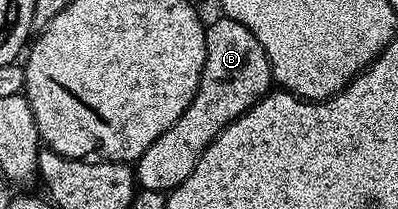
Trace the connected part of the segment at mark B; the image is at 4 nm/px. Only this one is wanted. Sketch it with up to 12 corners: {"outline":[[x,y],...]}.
{"outline":[[205,28],[201,86],[135,161],[146,191],[171,192],[231,121],[271,90],[255,33]]}

